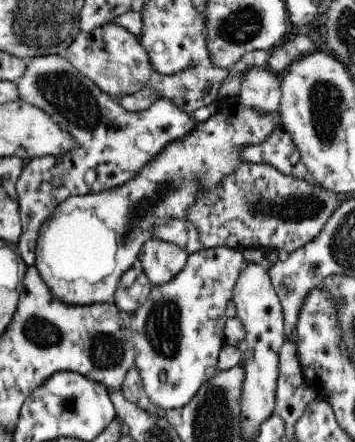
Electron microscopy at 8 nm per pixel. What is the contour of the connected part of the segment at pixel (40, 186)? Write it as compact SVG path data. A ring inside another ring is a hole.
M65 55L34 56L26 58L26 68L20 78L16 81L18 87L18 98L22 101L38 107L47 112L51 119L65 128L77 142L77 147L68 154L57 157L43 156L27 160L20 179L16 182L16 195L20 208L22 234L16 248L20 258L31 266L35 262L36 246L39 238L39 228L49 219L52 212L64 200L72 196L94 195L98 192L114 189L130 181L135 173L144 167L144 164L156 156L168 142L172 143L182 139L188 134L196 122L192 121L190 114L178 109L168 99L156 100L147 109L138 112L130 112L110 95L102 92L92 80L84 76ZM94 171L96 181L86 184L84 176L86 172Z

